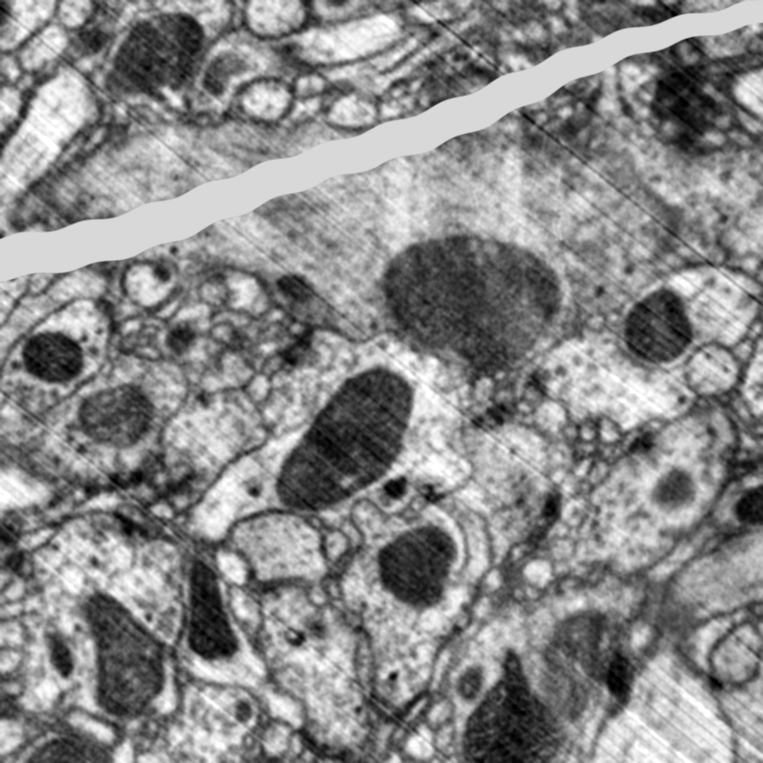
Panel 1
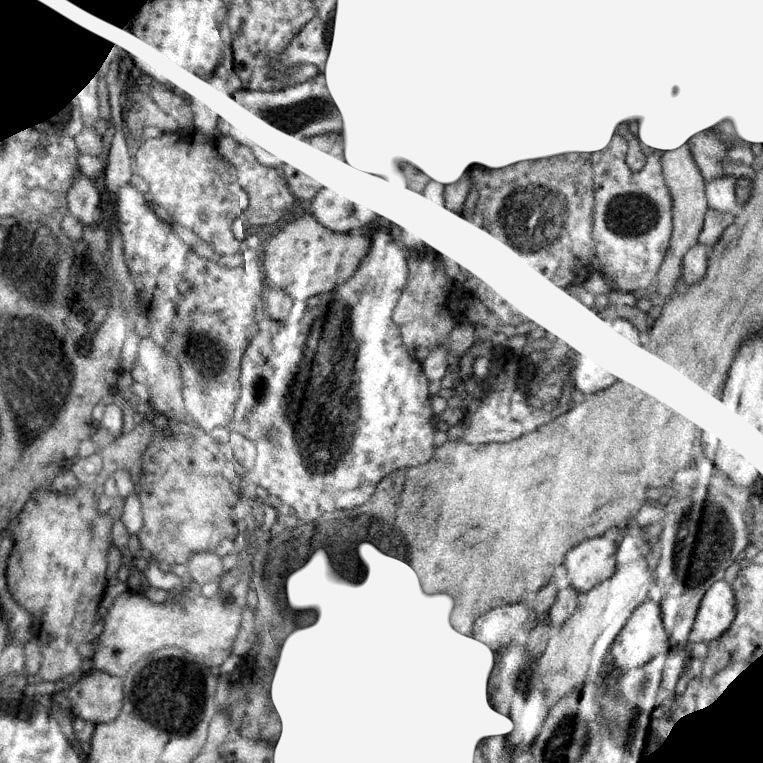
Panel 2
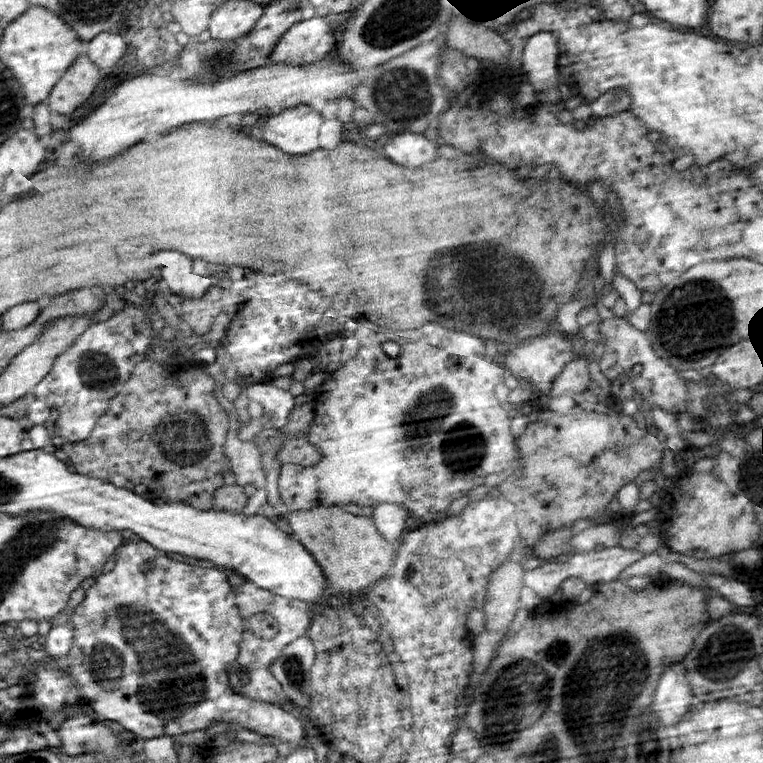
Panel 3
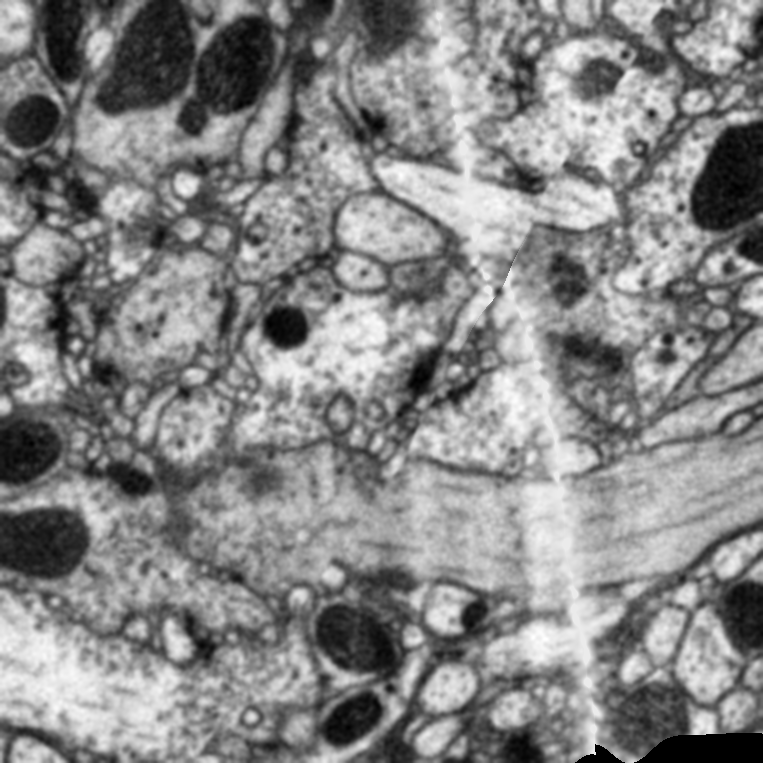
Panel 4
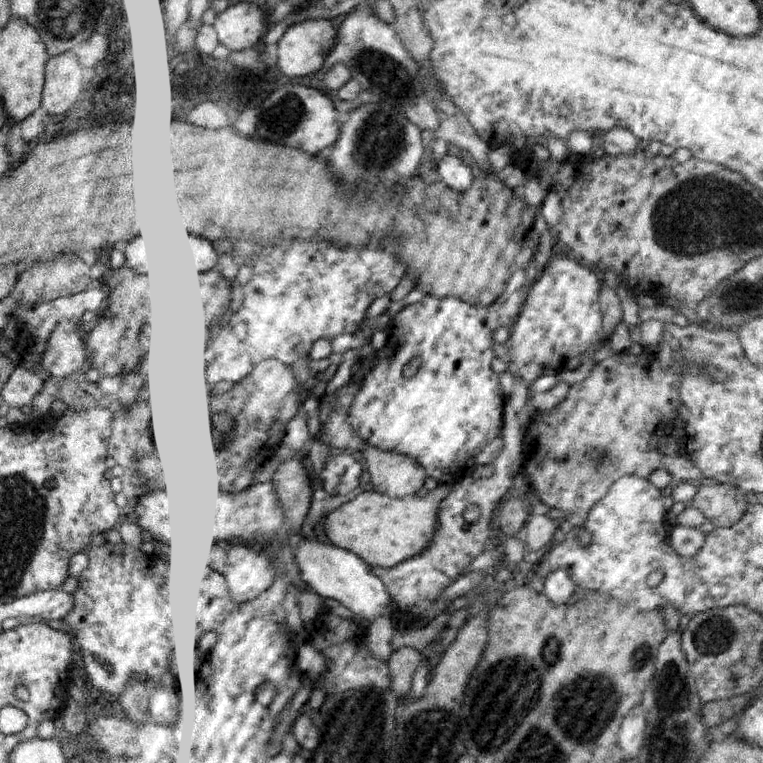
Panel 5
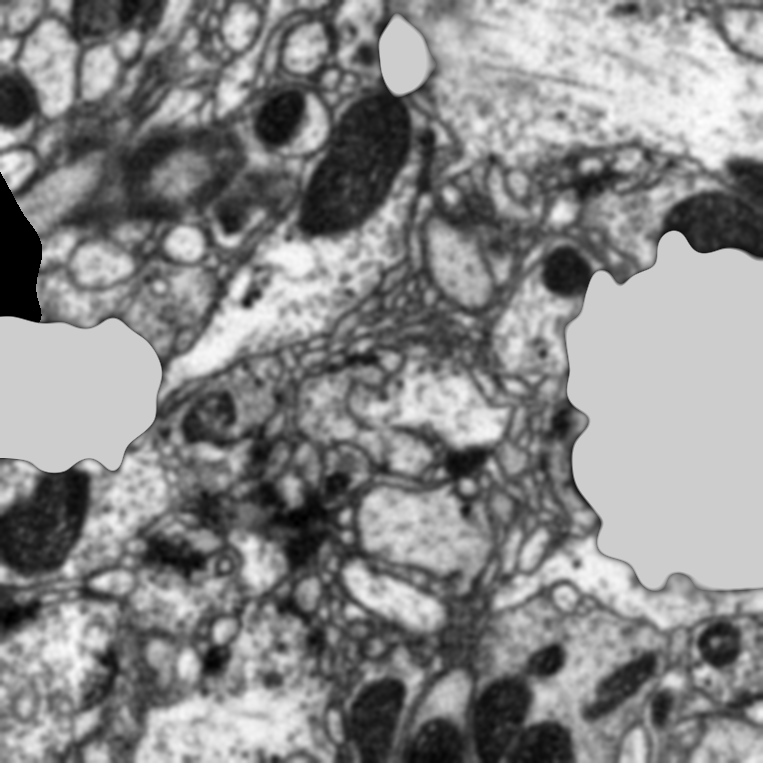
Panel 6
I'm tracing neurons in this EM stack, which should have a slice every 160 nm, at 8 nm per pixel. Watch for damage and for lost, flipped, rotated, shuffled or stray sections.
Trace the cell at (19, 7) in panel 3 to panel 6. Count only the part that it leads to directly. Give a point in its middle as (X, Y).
(28, 5)

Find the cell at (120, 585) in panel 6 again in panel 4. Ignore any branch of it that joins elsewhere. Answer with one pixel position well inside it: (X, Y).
(696, 100)

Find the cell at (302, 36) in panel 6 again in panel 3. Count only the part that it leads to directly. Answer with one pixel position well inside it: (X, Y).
(309, 43)

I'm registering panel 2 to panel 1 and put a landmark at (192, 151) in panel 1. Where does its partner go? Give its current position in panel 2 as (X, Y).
(609, 477)

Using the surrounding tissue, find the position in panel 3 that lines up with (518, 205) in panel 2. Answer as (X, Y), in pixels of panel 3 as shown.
(181, 449)

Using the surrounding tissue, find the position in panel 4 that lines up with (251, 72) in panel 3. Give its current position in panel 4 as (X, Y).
(490, 666)

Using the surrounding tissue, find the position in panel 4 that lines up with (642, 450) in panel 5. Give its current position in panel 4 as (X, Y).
(120, 307)

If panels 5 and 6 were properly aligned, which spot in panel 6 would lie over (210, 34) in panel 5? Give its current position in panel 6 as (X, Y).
(224, 26)

